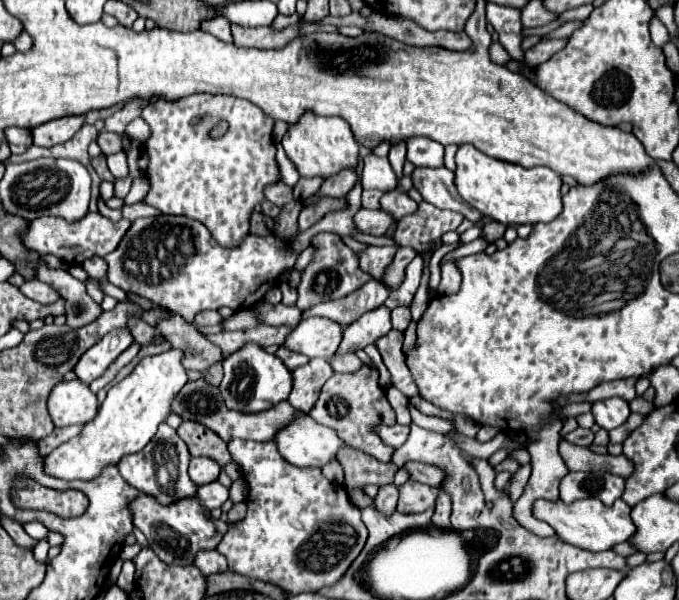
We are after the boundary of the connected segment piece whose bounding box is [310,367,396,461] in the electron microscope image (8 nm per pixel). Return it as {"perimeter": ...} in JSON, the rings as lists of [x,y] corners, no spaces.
{"perimeter":[[[362,367],[354,375],[352,373],[348,373],[348,375],[334,373],[328,379],[328,383],[324,385],[318,403],[310,411],[310,417],[314,417],[320,425],[326,425],[326,427],[334,429],[346,445],[350,445],[354,449],[360,449],[360,451],[376,457],[378,461],[390,461],[392,449],[388,445],[384,445],[380,441],[380,437],[374,435],[374,431],[372,431],[372,427],[378,425],[378,423],[384,423],[384,425],[394,425],[396,423],[394,409],[390,407],[384,389],[378,383],[378,371],[376,369]]]}

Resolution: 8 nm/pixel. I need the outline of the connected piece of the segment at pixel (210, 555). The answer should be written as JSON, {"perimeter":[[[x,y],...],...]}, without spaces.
{"perimeter":[[[200,551],[200,553],[196,555],[196,565],[198,565],[198,569],[200,569],[206,577],[228,571],[226,557],[220,555],[218,551]]]}

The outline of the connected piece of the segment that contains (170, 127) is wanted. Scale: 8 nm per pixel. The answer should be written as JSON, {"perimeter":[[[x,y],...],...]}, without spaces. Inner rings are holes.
{"perimeter":[[[190,95],[178,101],[150,101],[140,115],[150,125],[150,137],[144,141],[144,151],[148,155],[148,167],[144,175],[150,181],[150,191],[142,203],[156,207],[164,215],[186,215],[204,223],[218,245],[238,247],[250,229],[250,215],[258,203],[264,201],[264,187],[278,183],[278,163],[276,163],[276,145],[272,139],[274,121],[246,99],[232,95]],[[194,117],[202,117],[202,123],[192,125]],[[218,121],[228,123],[228,131],[212,139],[208,129]]]}

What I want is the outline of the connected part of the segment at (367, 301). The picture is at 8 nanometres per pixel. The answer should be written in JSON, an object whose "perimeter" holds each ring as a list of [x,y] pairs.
{"perimeter":[[[370,279],[358,291],[354,291],[342,299],[318,303],[318,305],[302,311],[302,319],[326,317],[326,319],[332,319],[346,327],[346,325],[354,323],[356,319],[360,319],[366,311],[380,307],[386,301],[386,297],[388,297],[388,289],[384,287],[384,283],[378,279]]]}

